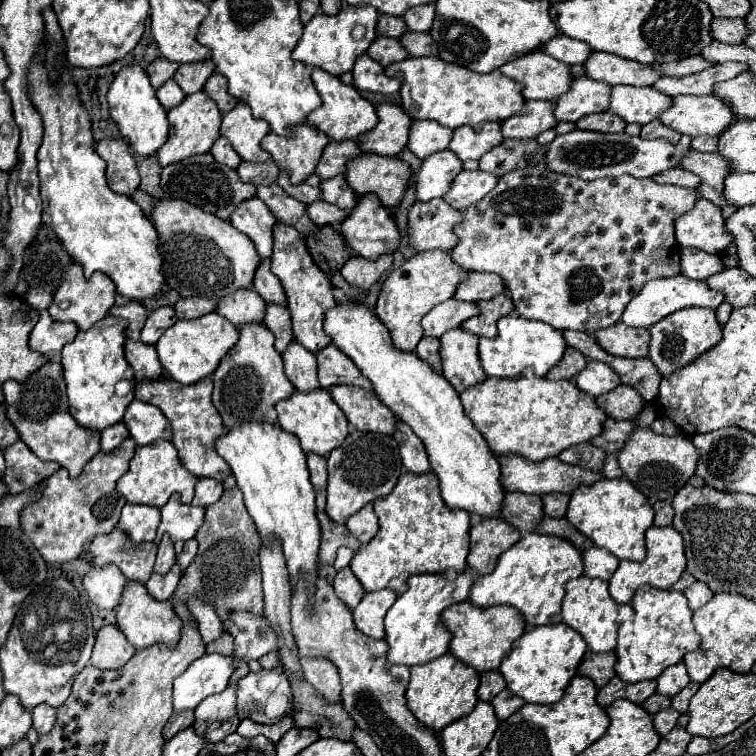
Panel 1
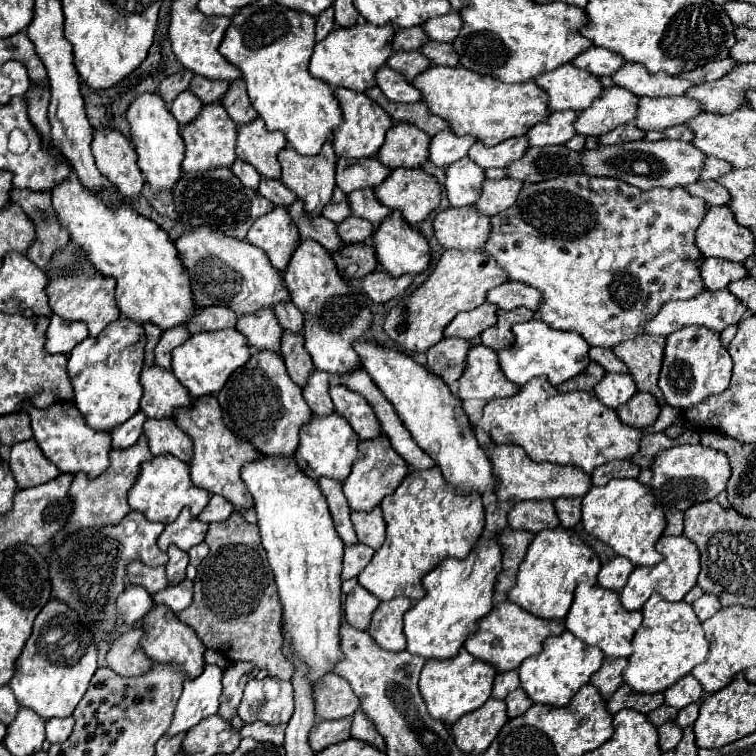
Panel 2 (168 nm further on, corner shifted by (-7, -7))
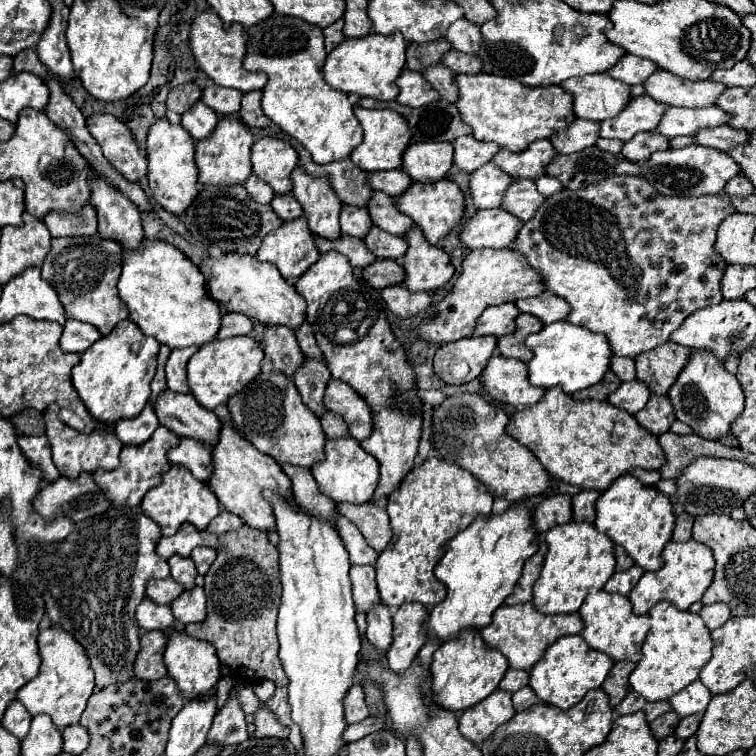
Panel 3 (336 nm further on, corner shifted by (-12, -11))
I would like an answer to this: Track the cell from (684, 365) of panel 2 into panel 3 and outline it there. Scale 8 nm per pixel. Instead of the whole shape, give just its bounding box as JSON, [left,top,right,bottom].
[668,349,744,439]

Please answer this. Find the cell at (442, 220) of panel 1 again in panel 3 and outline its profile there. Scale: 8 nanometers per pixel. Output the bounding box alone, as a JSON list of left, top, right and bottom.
[460,209,522,249]

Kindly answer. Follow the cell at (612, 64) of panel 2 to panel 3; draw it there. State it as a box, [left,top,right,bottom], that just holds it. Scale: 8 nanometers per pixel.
[606,55,656,85]

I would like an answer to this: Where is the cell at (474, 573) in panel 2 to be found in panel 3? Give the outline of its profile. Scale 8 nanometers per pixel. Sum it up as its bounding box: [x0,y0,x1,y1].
[422,507,536,641]

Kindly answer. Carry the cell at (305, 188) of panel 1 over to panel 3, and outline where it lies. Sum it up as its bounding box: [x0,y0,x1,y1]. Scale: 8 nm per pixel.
[340,205,372,237]

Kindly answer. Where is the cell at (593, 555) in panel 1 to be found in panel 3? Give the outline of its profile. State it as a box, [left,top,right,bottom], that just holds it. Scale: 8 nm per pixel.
[604,565,644,595]

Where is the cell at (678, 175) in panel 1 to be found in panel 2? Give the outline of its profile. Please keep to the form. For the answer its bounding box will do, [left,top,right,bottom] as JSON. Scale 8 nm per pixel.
[685,181,731,205]

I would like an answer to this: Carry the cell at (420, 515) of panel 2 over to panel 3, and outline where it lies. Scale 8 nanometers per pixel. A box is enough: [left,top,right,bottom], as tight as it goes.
[376,457,494,607]

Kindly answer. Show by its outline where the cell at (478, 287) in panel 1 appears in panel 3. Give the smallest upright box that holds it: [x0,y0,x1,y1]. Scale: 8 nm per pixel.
[514,291,570,325]

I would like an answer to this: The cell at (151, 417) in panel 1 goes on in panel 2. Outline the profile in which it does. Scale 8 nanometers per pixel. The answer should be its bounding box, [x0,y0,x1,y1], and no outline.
[145,419,193,463]

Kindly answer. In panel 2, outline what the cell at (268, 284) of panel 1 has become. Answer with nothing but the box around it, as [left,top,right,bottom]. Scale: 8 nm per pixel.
[275,303,303,333]

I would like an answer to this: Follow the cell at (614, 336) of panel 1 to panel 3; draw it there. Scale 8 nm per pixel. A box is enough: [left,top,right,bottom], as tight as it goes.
[636,341,692,395]

